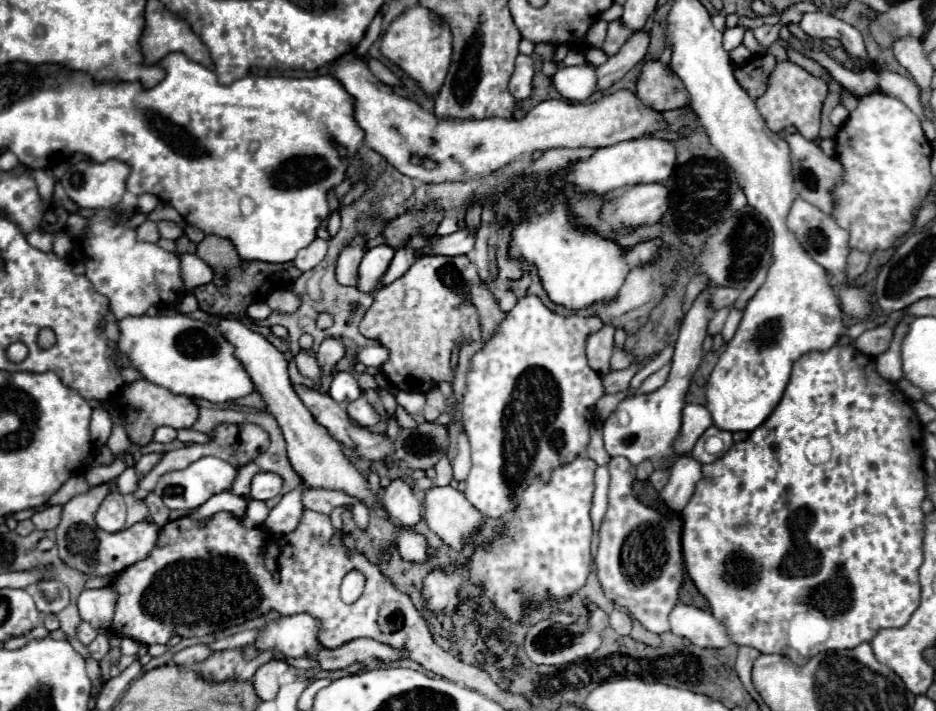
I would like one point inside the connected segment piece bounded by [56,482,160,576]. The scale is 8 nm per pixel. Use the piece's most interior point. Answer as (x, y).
(82, 544)

